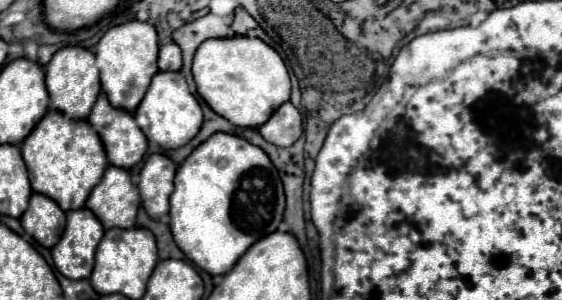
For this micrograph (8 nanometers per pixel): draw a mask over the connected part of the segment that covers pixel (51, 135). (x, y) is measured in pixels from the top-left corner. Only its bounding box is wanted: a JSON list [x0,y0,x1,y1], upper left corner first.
[20,108,108,210]

